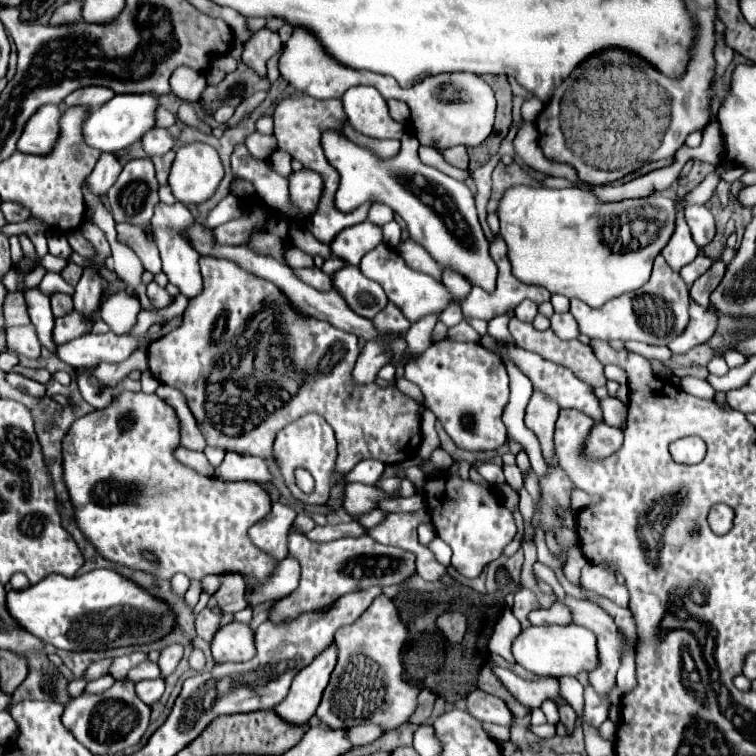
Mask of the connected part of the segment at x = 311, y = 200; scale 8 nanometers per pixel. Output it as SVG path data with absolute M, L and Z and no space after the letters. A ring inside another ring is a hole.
M301 170L301 172L293 172L289 176L291 200L301 210L299 220L309 218L315 212L319 198L321 198L321 190L323 190L323 182L321 182L321 176L317 176L317 172Z

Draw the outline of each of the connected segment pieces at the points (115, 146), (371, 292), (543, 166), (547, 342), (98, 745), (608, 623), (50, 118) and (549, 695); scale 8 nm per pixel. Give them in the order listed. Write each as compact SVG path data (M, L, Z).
M117 94L103 106L91 112L91 116L83 124L83 136L85 142L93 148L99 148L103 152L119 152L123 148L129 148L131 144L139 142L149 130L155 128L155 110L159 102L153 94Z
M343 266L339 272L335 272L335 288L353 312L369 320L389 302L383 288L377 282L365 278L355 266Z
M523 122L521 132L516 135L513 144L515 151L527 166L531 166L539 172L545 172L549 176L563 176L569 180L577 180L577 172L573 172L573 168L569 168L567 164L557 164L557 162L545 160L539 145L539 133L535 126Z
M511 318L509 330L511 330L511 336L517 340L517 344L519 344L521 348L531 350L531 352L539 354L545 360L569 367L579 379L593 386L593 388L606 385L607 379L605 374L603 374L603 364L593 356L593 350L591 350L587 344L581 344L579 340L559 340L559 338L551 332L551 328L545 330L545 332L537 332L537 330L533 328L533 324L525 324L525 322L517 320L517 318Z
M117 680L111 688L101 694L79 694L63 714L63 724L73 736L89 748L93 754L119 754L121 750L135 746L147 730L151 708L135 694L131 680Z
M567 596L565 604L573 608L573 622L589 628L597 636L597 648L601 656L601 668L589 674L589 682L597 692L609 692L615 682L615 674L619 670L621 656L625 652L627 638L619 632L613 618L599 606L591 602L581 602Z
M57 104L41 106L29 118L17 142L17 150L23 154L35 154L35 156L51 154L59 138L59 118L61 118L61 110Z
M499 668L497 674L499 674L497 678L505 684L505 688L509 688L509 692L517 696L517 700L525 706L541 706L545 700L555 700L555 702L563 700L561 690L559 690L559 678L555 676L541 676L537 680L525 680L509 668Z

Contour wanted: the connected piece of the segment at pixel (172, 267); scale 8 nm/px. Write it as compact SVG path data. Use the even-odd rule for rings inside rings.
M175 202L173 206L167 206L167 204L157 204L155 208L155 216L151 220L153 228L157 228L155 232L155 242L159 246L159 252L161 252L161 260L163 260L163 272L167 274L169 282L175 284L179 288L179 292L185 296L185 298L195 298L201 294L203 290L203 280L201 280L201 272L199 272L199 256L197 252L193 252L193 248L189 248L189 244L185 244L185 240L181 240L181 236L177 236L177 228L183 228L185 224L193 224L193 216L191 212L181 206L179 202Z

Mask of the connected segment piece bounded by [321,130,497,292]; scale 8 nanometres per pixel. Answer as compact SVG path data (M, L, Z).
M325 130L323 136L321 136L321 146L323 146L325 158L329 160L329 164L333 164L333 168L341 176L341 186L339 186L339 190L335 194L335 208L339 212L345 212L345 214L347 212L353 212L353 210L357 210L365 202L381 202L381 204L387 204L391 210L395 210L395 214L401 214L403 216L403 220L407 222L407 228L409 228L411 238L417 240L437 260L437 264L447 266L447 268L453 268L455 272L461 272L463 276L467 276L471 280L471 284L481 286L487 292L495 290L497 266L495 266L495 262L489 256L489 242L483 236L483 230L481 230L479 220L477 220L473 192L465 186L465 182L453 180L447 174L439 172L437 168L431 168L431 166L421 164L419 156L417 156L419 142L409 132L403 134L401 150L393 158L381 158L373 150L351 142L349 138L345 138L337 130Z

